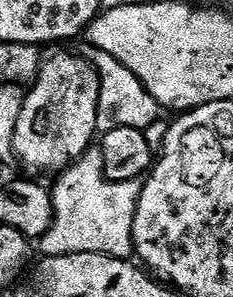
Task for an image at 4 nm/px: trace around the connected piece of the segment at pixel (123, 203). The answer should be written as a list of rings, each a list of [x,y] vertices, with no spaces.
[[[90,149],[80,155],[74,163],[56,176],[57,184],[52,184],[53,224],[51,229],[39,240],[41,255],[74,255],[75,253],[99,253],[110,255],[113,259],[129,259],[134,254],[133,226],[139,197],[143,186],[141,179],[117,183],[105,176],[105,162],[100,150]]]

